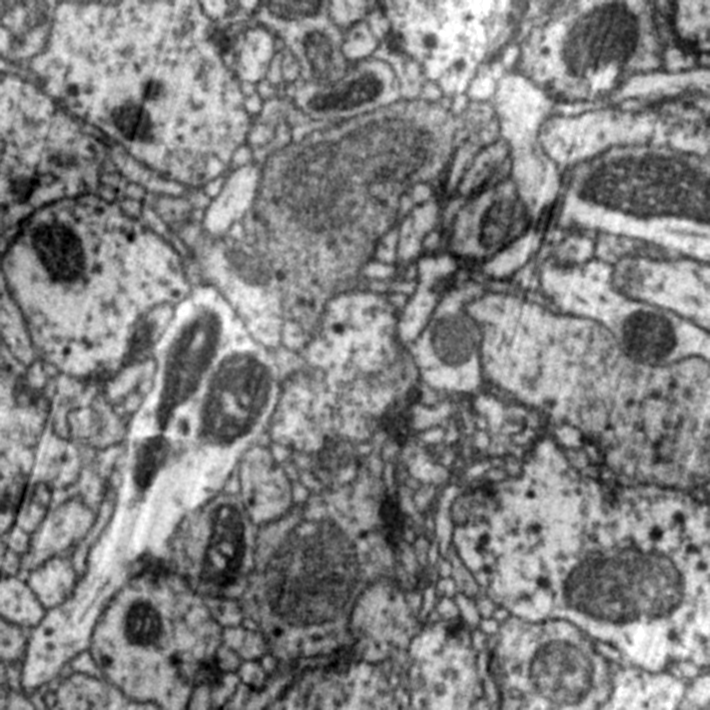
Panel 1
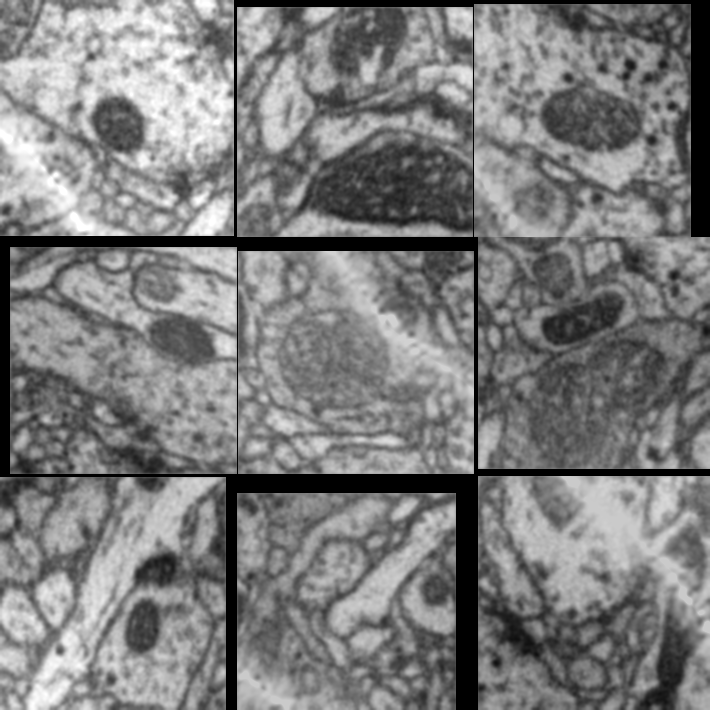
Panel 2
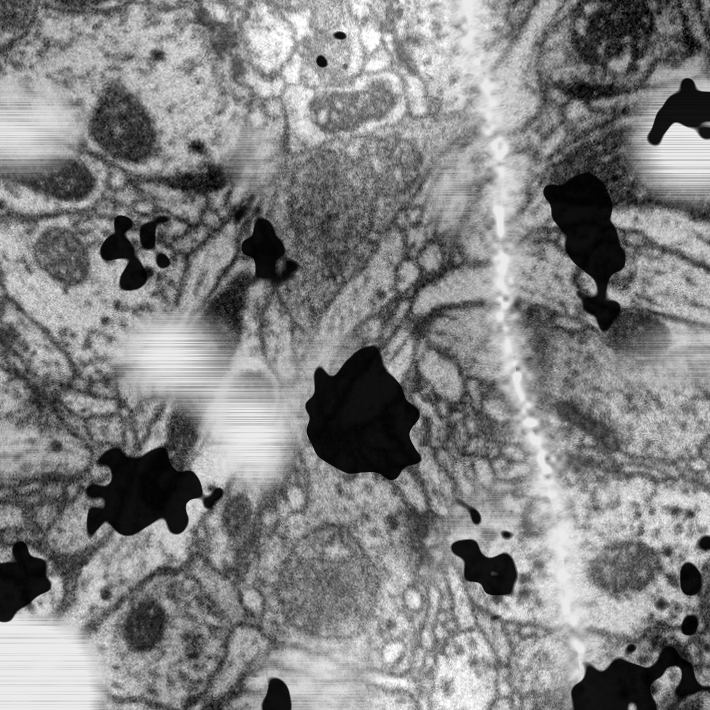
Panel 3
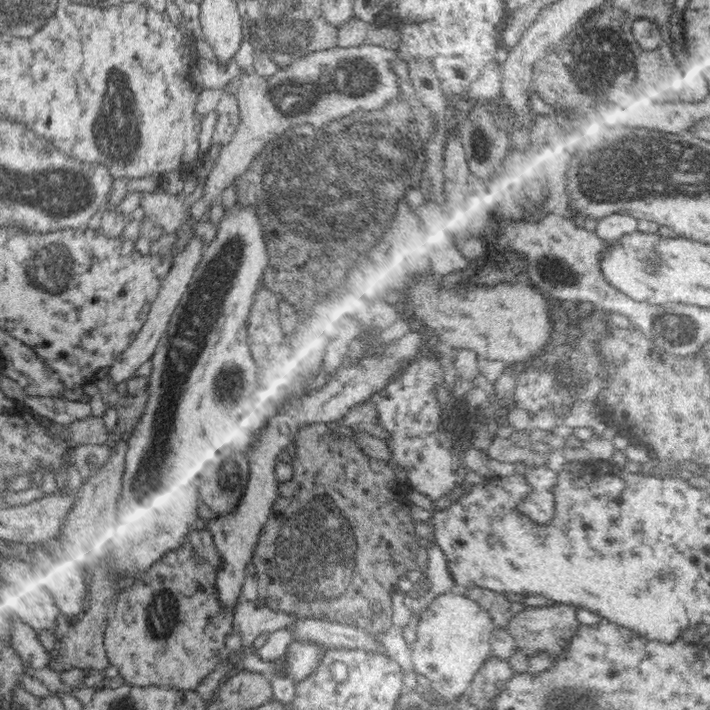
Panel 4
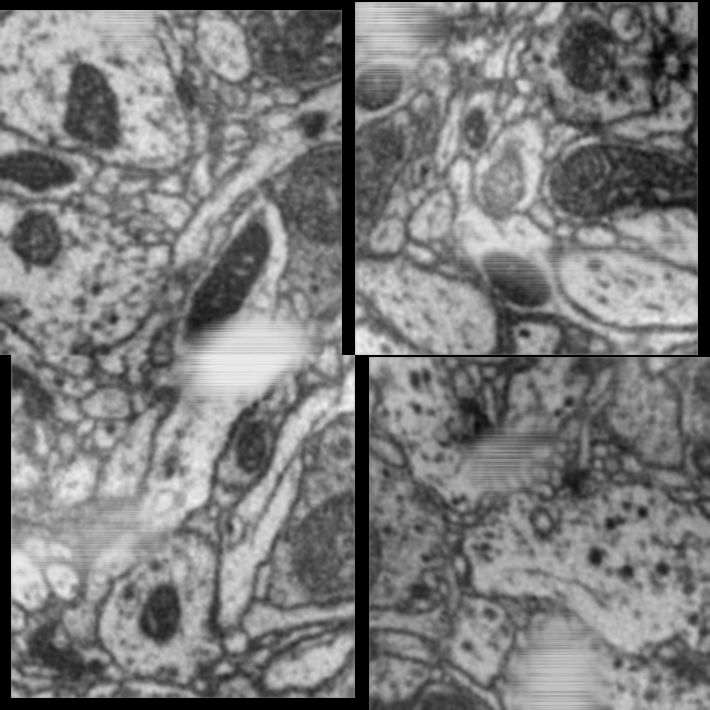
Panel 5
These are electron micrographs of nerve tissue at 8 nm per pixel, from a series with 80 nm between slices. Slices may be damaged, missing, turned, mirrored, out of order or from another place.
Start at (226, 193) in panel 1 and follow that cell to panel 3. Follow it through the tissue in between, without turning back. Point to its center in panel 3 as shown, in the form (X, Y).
(207, 265)

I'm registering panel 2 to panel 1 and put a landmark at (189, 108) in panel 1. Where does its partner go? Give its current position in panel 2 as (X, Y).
(181, 111)

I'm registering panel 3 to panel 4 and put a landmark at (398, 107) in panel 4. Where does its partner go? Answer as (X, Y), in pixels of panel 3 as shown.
(410, 126)

